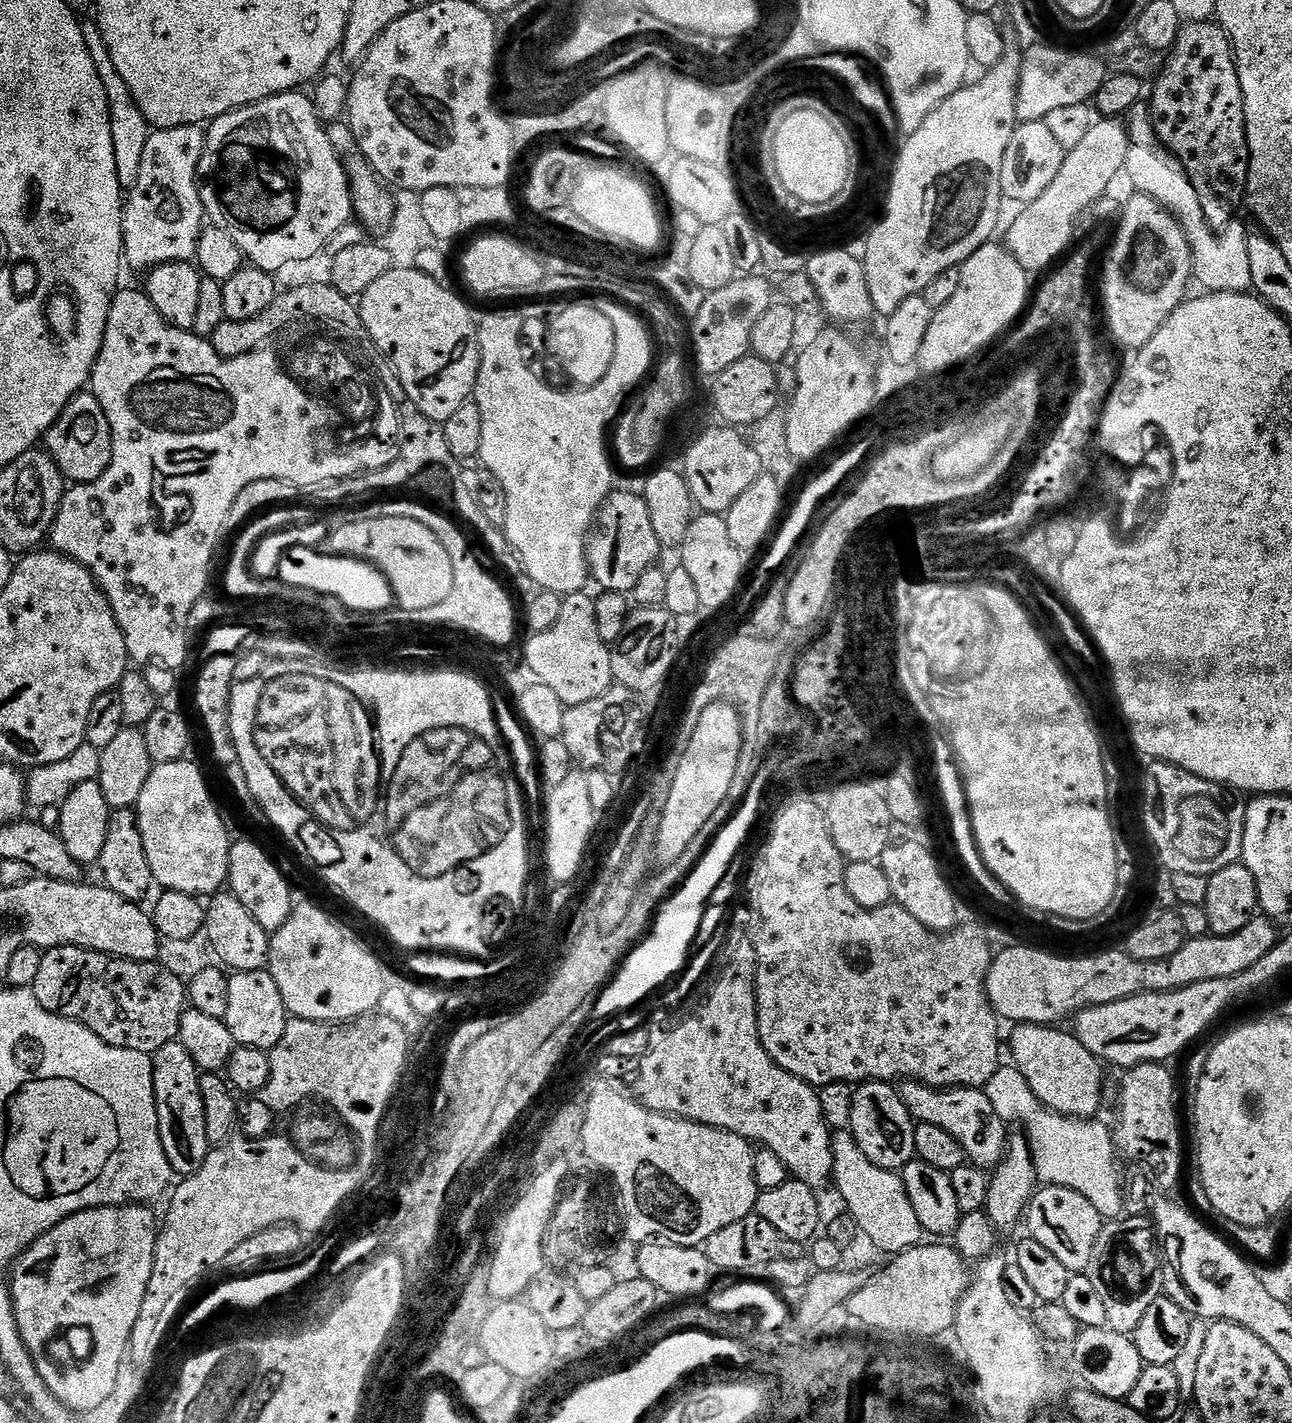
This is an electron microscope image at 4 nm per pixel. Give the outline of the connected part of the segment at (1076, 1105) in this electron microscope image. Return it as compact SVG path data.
M1017 1024L1012 1032L1011 1063L1020 1069L1022 1078L1030 1086L1037 1099L1063 1116L1075 1116L1087 1120L1097 1115L1100 1095L1104 1092L1104 1072L1102 1062L1071 1031L1063 1032L1063 1027L1046 1024Z

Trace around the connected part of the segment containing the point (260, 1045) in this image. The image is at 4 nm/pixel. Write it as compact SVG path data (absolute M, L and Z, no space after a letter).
M263 968L232 972L228 977L228 984L223 1021L230 1034L234 1034L237 1045L242 1048L257 1048L263 1052L278 1046L278 1042L282 1042L282 1034L286 1034L290 1013L272 973Z

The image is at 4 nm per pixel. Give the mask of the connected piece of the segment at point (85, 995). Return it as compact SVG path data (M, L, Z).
M78 946L50 948L44 952L38 978L34 978L32 992L48 1012L62 1018L76 1020L86 1026L102 1042L122 1050L138 1050L155 1054L167 1044L177 1043L180 1035L180 1019L186 1007L186 984L159 962L140 964L136 960L119 960L94 950Z

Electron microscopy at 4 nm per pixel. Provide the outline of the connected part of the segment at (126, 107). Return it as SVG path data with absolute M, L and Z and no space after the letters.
M94 22L83 25L86 38L86 50L90 50L90 58L94 58L94 66L98 70L98 78L102 78L102 86L106 86L106 98L110 106L110 130L114 134L114 162L118 166L118 182L121 189L131 190L134 182L138 182L138 173L142 170L142 154L146 151L146 142L150 135L150 125L138 110L138 102L134 102L134 94L130 94L130 86L122 82L122 74L114 67L110 59L110 50L106 50L106 38L102 38L102 30Z

